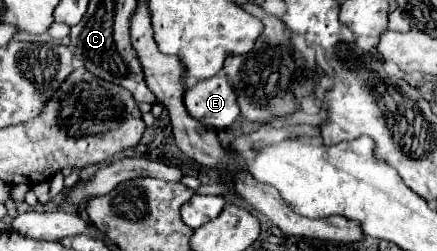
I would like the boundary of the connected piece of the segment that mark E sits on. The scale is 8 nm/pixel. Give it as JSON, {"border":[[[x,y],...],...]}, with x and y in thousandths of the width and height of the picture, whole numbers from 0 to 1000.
{"border":[[[513,295],[458,319],[435,343],[421,375],[421,414],[435,462],[481,494],[494,518],[522,510],[549,454],[540,367]]]}

